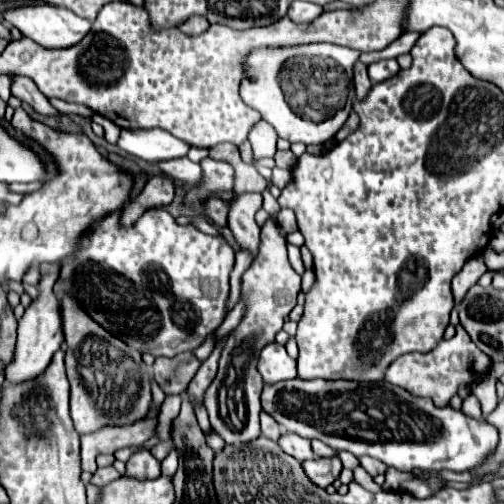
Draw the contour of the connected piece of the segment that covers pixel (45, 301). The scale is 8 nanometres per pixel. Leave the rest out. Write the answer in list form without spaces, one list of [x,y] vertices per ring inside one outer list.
[[[45,263],[41,265],[41,281],[39,281],[39,297],[31,301],[31,305],[25,309],[23,317],[19,319],[19,335],[17,335],[17,349],[15,349],[15,359],[13,363],[5,369],[5,379],[9,383],[21,383],[29,377],[37,377],[39,373],[45,371],[49,365],[53,353],[61,347],[63,343],[63,325],[61,325],[61,305],[59,299],[55,297],[53,285],[59,279],[59,267],[61,263]]]

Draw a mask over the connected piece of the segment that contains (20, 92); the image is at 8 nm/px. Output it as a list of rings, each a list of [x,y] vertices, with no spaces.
[[[15,77],[13,81],[13,87],[11,87],[13,95],[17,99],[21,99],[23,103],[31,105],[37,113],[45,115],[45,117],[59,117],[59,111],[55,111],[49,101],[45,99],[45,95],[35,87],[33,81],[29,81],[27,77]]]

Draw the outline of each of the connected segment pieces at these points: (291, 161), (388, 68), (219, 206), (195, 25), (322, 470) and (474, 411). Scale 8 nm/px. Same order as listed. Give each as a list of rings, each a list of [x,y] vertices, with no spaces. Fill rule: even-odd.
[[[277,151],[273,159],[275,159],[275,165],[277,165],[277,167],[287,169],[287,171],[291,171],[293,165],[295,165],[295,161],[297,161],[297,157],[295,157],[291,151]]]
[[[387,59],[387,61],[379,61],[379,63],[369,65],[367,71],[369,71],[369,77],[371,77],[373,83],[381,83],[381,81],[387,81],[393,75],[397,75],[399,65],[397,65],[395,59]]]
[[[211,197],[204,202],[203,206],[205,214],[215,221],[217,227],[225,227],[225,225],[227,225],[227,223],[225,223],[225,211],[227,211],[225,201],[221,201],[221,199],[216,197]]]
[[[189,17],[189,21],[183,23],[179,29],[185,35],[201,35],[203,31],[207,31],[207,27],[209,27],[209,23],[203,17]]]
[[[331,455],[331,457],[315,457],[315,459],[307,459],[303,463],[305,473],[309,475],[309,479],[319,485],[319,487],[327,487],[331,485],[335,479],[339,479],[339,473],[343,469],[339,455]]]
[[[467,395],[463,399],[463,411],[471,417],[481,417],[481,405],[479,405],[479,399],[475,395]]]

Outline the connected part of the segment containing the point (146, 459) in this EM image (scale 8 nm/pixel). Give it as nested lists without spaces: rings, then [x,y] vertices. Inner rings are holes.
[[[141,449],[127,461],[127,475],[137,479],[155,479],[161,475],[161,461],[157,461],[149,449]]]

